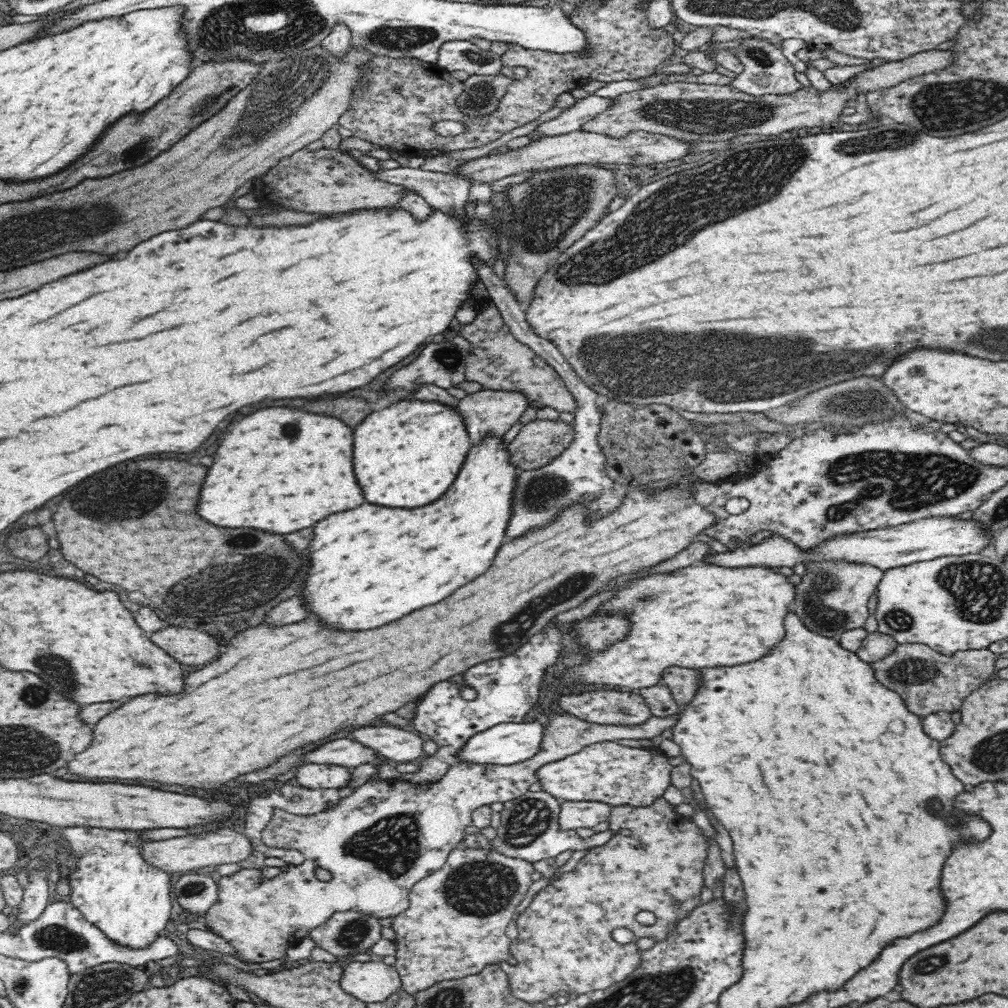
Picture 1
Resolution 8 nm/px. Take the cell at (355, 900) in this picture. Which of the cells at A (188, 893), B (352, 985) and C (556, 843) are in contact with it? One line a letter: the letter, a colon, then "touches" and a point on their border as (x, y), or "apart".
A: touches (215, 900)
B: apart
C: touches (515, 797)

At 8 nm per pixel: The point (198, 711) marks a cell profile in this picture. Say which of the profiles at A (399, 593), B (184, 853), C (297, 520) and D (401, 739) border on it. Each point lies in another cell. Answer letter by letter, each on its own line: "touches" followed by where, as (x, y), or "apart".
A: touches (407, 614)
B: apart
C: apart
D: touches (361, 726)

